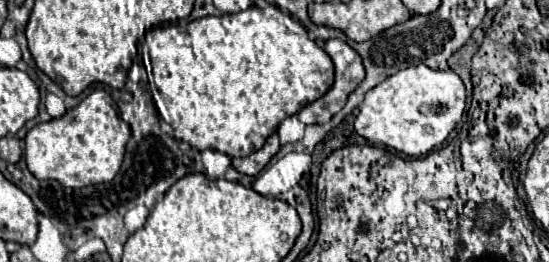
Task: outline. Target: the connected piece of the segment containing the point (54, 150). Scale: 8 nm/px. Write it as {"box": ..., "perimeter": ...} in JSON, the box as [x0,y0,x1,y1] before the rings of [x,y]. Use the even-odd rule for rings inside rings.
{"box":[24,90,130,188],"perimeter":[[[94,90],[62,118],[36,124],[24,138],[24,158],[38,180],[56,180],[62,186],[82,188],[110,182],[118,174],[128,138],[130,126],[120,118],[112,96],[106,90]]]}

